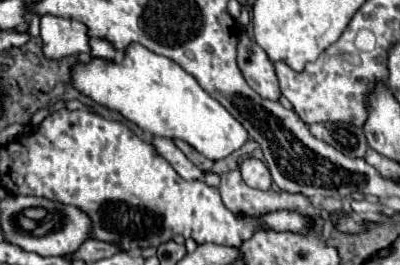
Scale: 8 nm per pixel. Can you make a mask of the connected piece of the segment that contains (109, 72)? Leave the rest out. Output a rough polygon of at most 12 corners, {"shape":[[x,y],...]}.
{"shape":[[139,43],[75,65],[73,85],[211,161],[245,127],[175,61]]}

